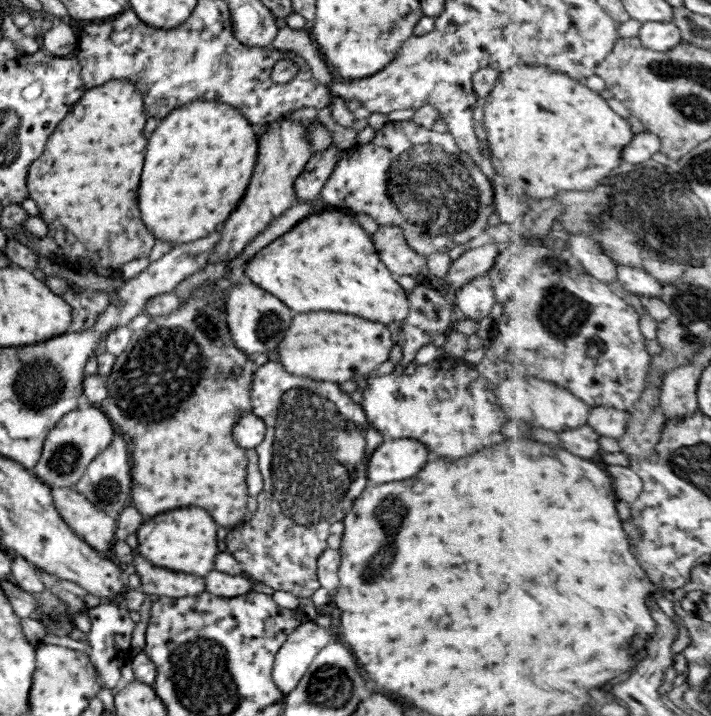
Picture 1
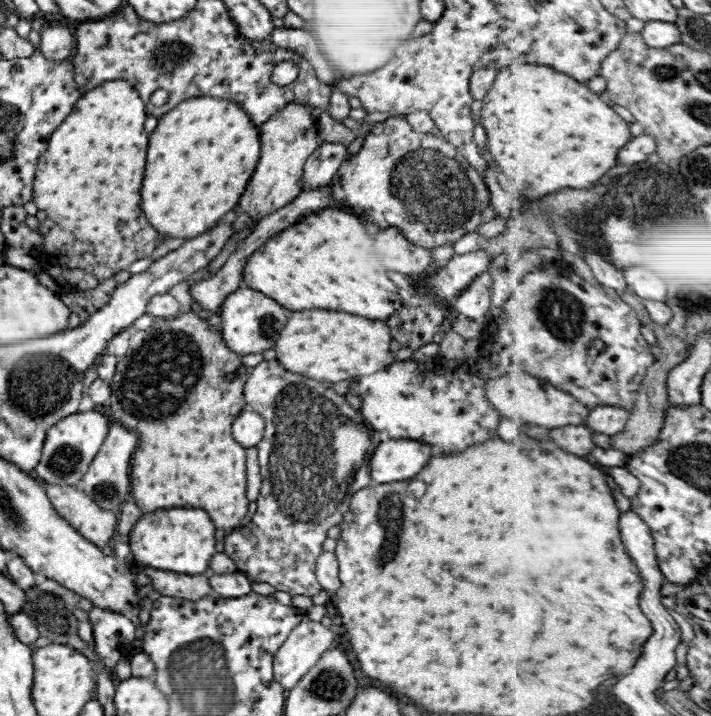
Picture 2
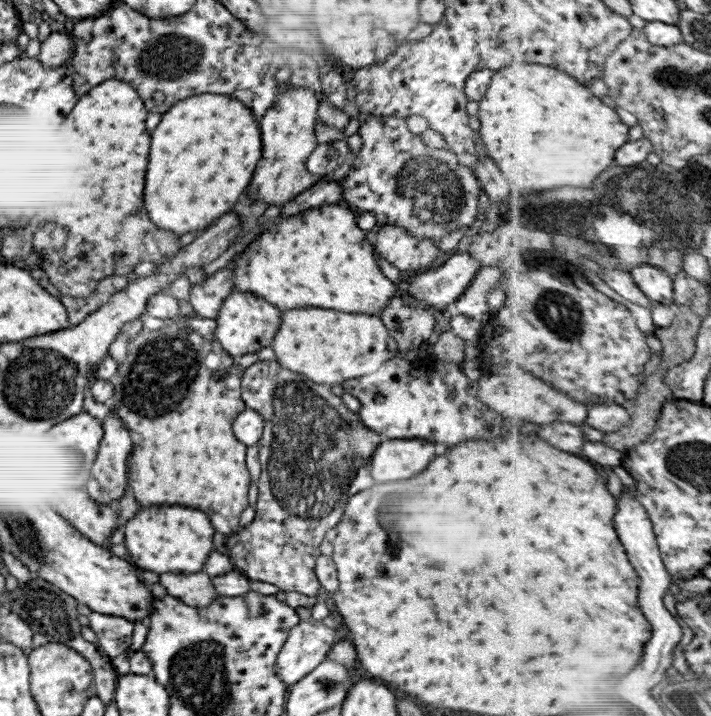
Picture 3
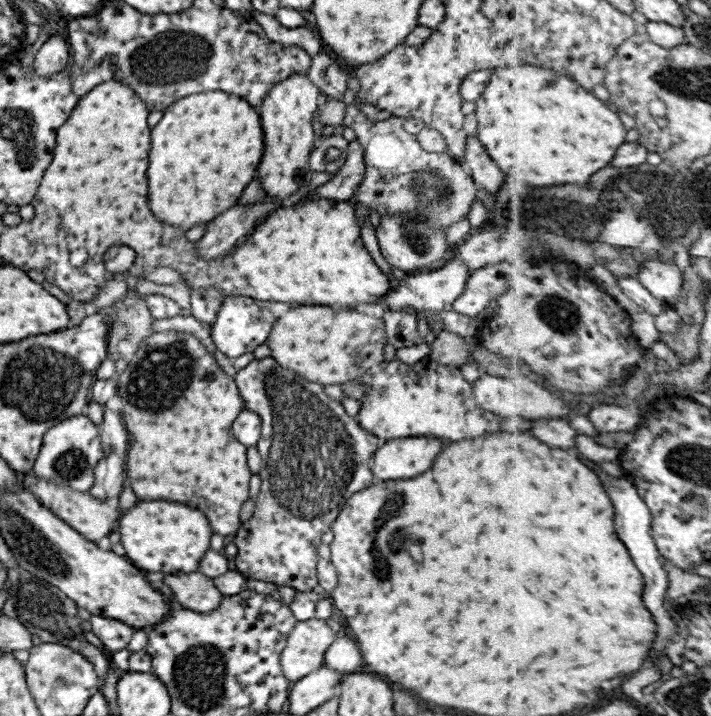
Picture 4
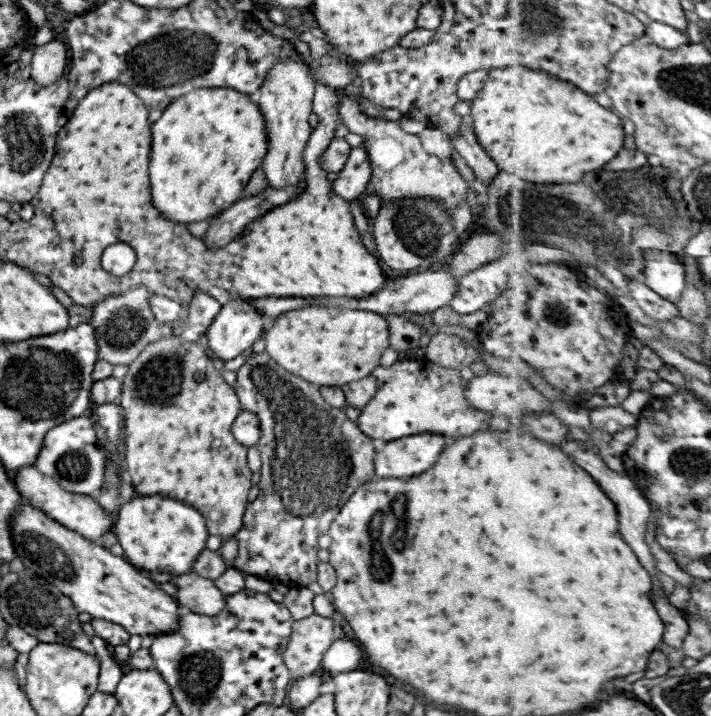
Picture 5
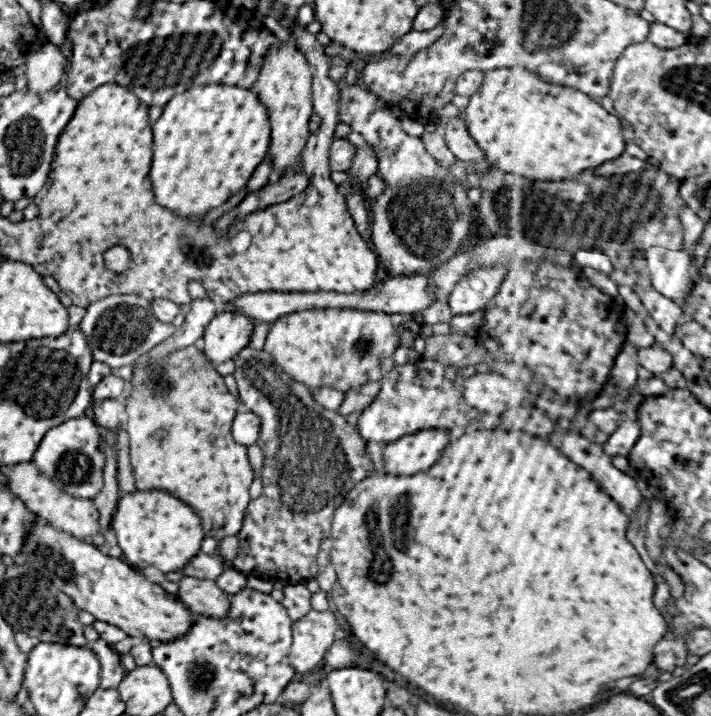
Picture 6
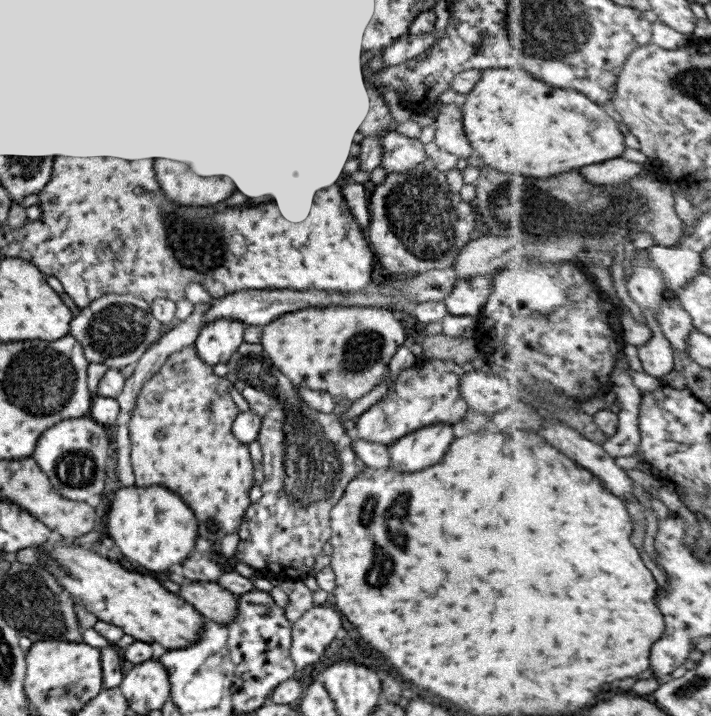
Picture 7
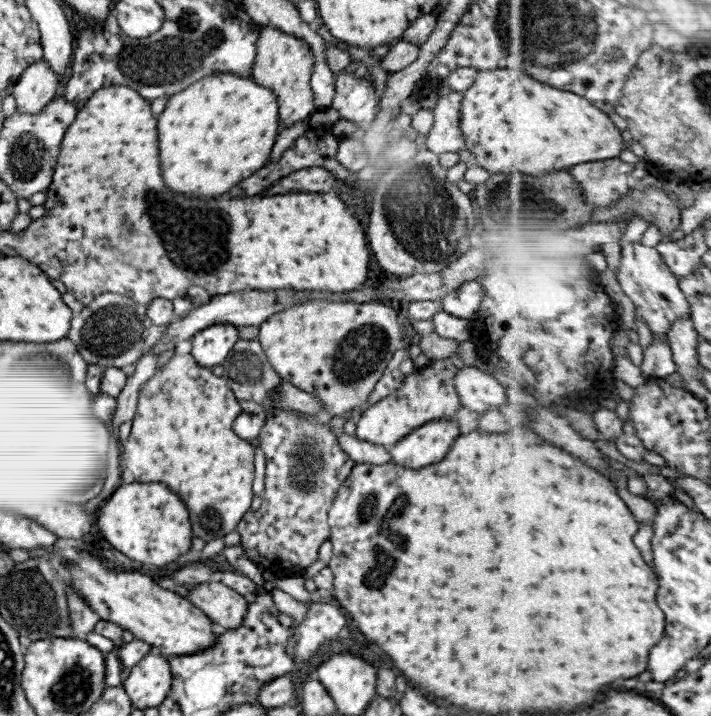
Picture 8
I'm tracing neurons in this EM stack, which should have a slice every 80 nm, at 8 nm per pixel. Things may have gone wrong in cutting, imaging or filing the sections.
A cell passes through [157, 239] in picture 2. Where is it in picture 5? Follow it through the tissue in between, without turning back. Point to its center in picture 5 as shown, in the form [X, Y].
[96, 194]

